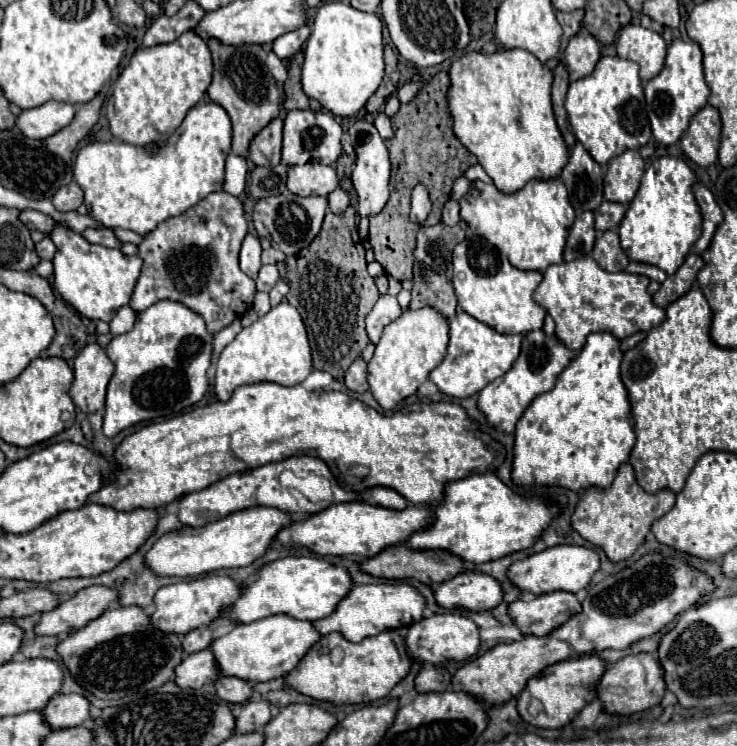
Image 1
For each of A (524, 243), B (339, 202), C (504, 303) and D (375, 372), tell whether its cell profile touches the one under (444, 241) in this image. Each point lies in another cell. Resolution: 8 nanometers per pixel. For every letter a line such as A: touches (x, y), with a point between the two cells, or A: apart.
A: touches (466, 223)
B: apart
C: touches (452, 270)
D: touches (431, 306)

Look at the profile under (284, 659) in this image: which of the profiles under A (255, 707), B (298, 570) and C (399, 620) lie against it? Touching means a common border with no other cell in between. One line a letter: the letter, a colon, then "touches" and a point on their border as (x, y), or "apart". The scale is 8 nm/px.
A: apart
B: touches (277, 614)
C: touches (317, 629)

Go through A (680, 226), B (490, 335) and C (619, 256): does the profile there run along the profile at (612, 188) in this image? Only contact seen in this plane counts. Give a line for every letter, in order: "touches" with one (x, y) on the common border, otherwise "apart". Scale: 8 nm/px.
A: touches (638, 186)
B: apart
C: apart

